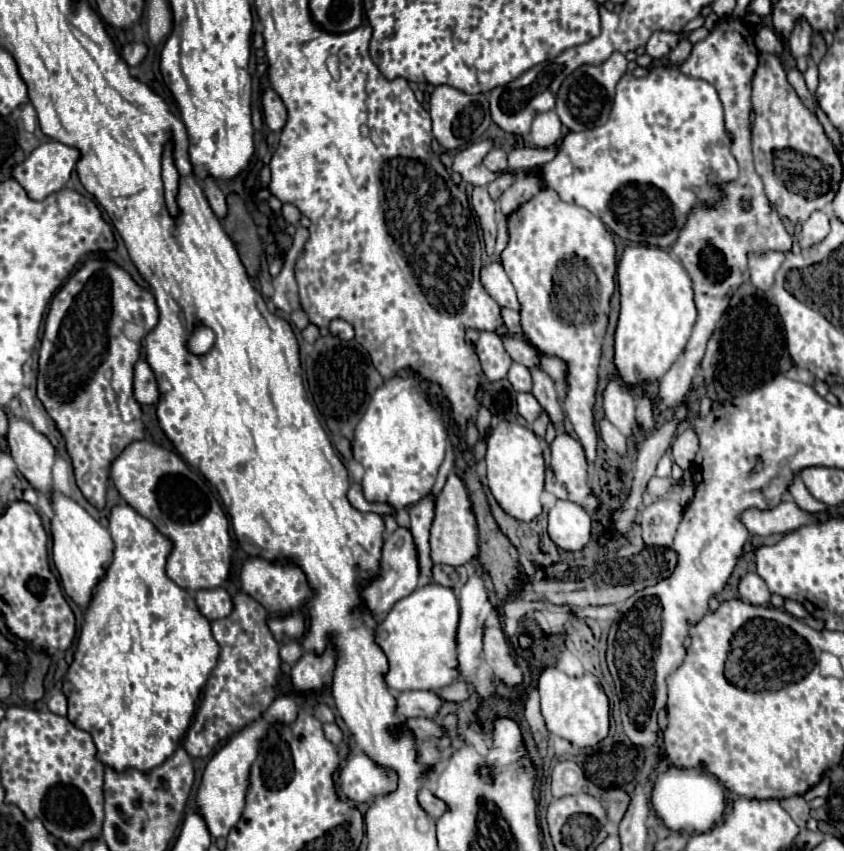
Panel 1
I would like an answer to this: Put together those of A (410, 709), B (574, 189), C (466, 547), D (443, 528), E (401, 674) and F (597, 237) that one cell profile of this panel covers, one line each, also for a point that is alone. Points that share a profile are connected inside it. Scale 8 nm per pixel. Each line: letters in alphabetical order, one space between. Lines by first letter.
A
B
C D
E
F

